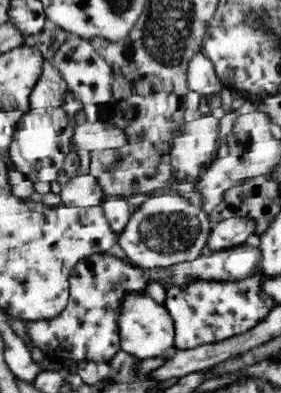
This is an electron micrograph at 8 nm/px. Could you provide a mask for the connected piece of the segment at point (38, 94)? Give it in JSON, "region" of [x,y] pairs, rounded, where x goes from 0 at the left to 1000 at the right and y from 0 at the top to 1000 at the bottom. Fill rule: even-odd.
{"region":[[[157,153],[153,181],[110,234],[107,275],[128,280],[217,272],[231,262],[231,239],[242,232],[238,209],[189,165],[189,155]]]}

